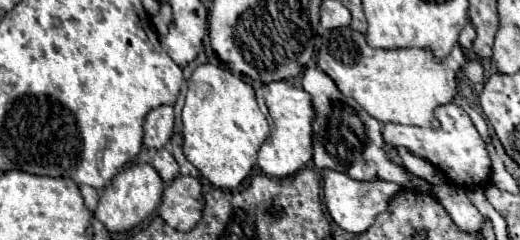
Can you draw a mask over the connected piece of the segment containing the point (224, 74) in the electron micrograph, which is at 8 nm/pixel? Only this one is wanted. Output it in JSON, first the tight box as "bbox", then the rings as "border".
{"bbox":[184,64,268,188],"border":[[[202,64],[188,80],[184,122],[184,156],[216,188],[238,188],[252,166],[262,142],[268,138],[268,120],[256,104],[254,88],[242,76],[222,66]]]}

